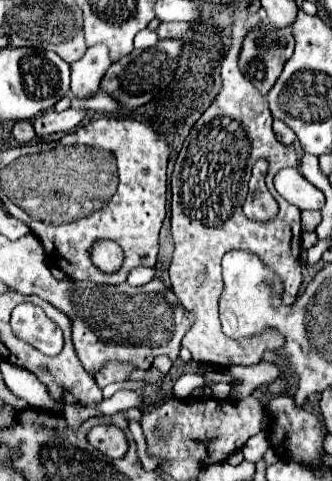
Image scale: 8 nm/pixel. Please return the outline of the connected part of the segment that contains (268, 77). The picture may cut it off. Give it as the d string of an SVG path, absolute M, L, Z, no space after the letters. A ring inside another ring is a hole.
M262 20L258 26L250 28L250 32L246 34L246 38L242 40L242 50L240 50L240 60L238 66L242 70L242 74L260 90L262 96L268 94L268 90L272 88L274 80L280 76L282 66L288 62L288 58L294 52L294 34L292 28L276 28L274 24L270 24L268 20Z

